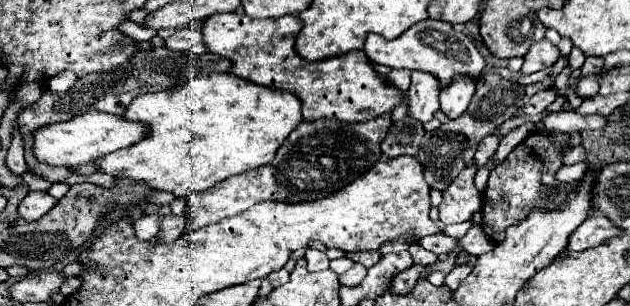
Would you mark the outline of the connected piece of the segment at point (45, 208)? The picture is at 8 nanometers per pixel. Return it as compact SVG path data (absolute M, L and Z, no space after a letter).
M30 191L24 201L18 207L18 215L28 221L38 221L44 217L52 207L56 205L56 199L50 197L46 191Z

